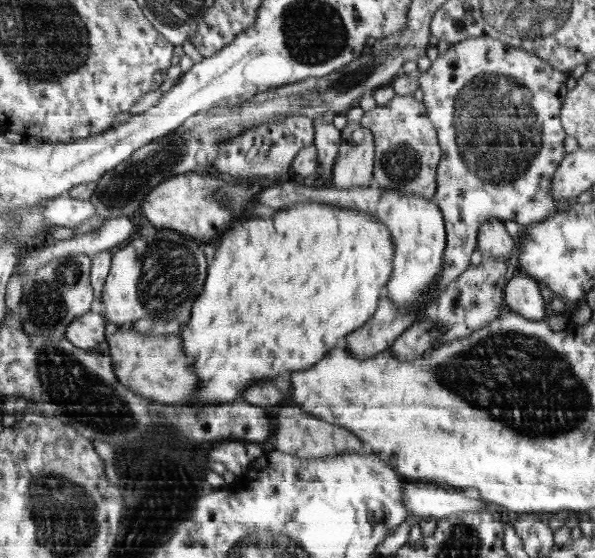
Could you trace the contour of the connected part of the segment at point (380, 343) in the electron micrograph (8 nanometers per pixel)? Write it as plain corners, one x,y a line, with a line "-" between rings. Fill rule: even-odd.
479,36
463,40
461,44
451,44
447,52
433,60
433,64
415,78
419,82
419,90
423,92
423,104
429,108
429,116
433,116
433,124
437,124
437,136
441,136
441,148
445,148
445,160
437,166
437,192
433,202
441,208
445,218
447,246
443,252
443,262
439,274
427,292
421,294
421,302
405,304
405,308
397,308
389,298
383,298
377,306
373,318
357,328
345,340
345,348
353,352
357,358
373,358
379,352
391,348
397,338
409,330
419,318
431,314
437,298
445,292
453,280
457,280
463,272
469,270
471,252
477,250
477,234
479,226
489,218
513,220
519,226
531,226
543,222
547,216
561,210
561,206
551,198
551,180
559,168
559,162
569,156
565,152
565,140
569,134
565,132
565,124
561,120
561,106
567,96
567,76
559,70
553,70
547,62
541,62
537,56
523,52
521,48
511,48
505,42
497,42
495,38

